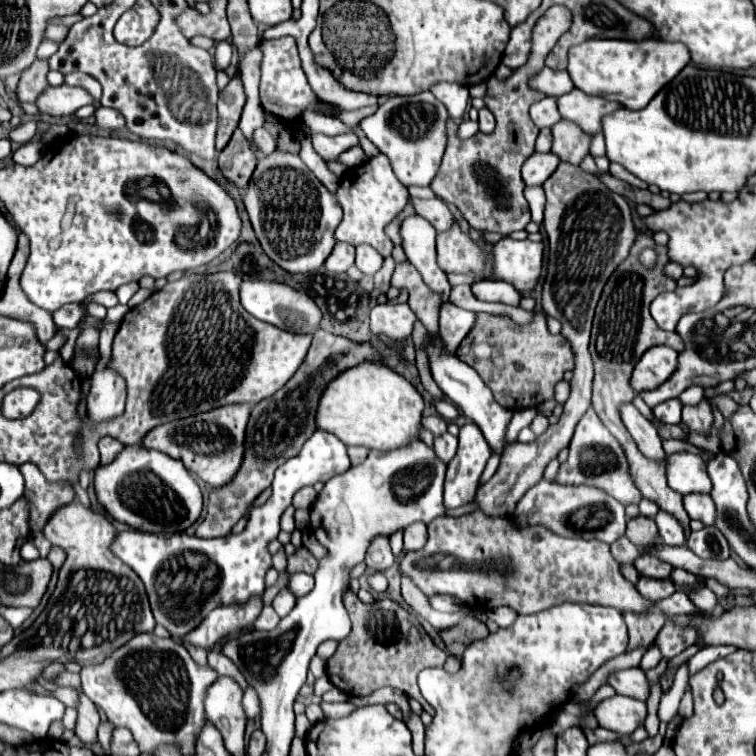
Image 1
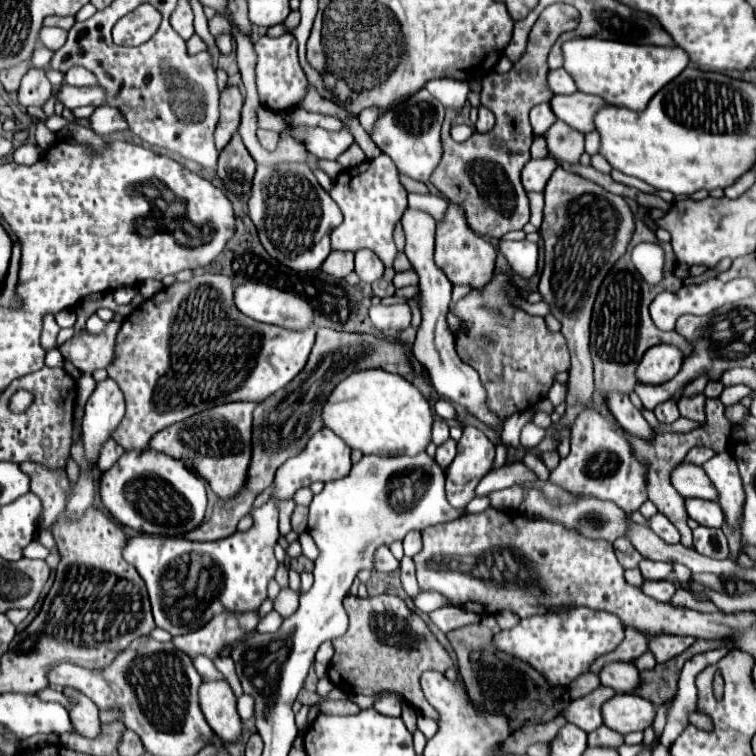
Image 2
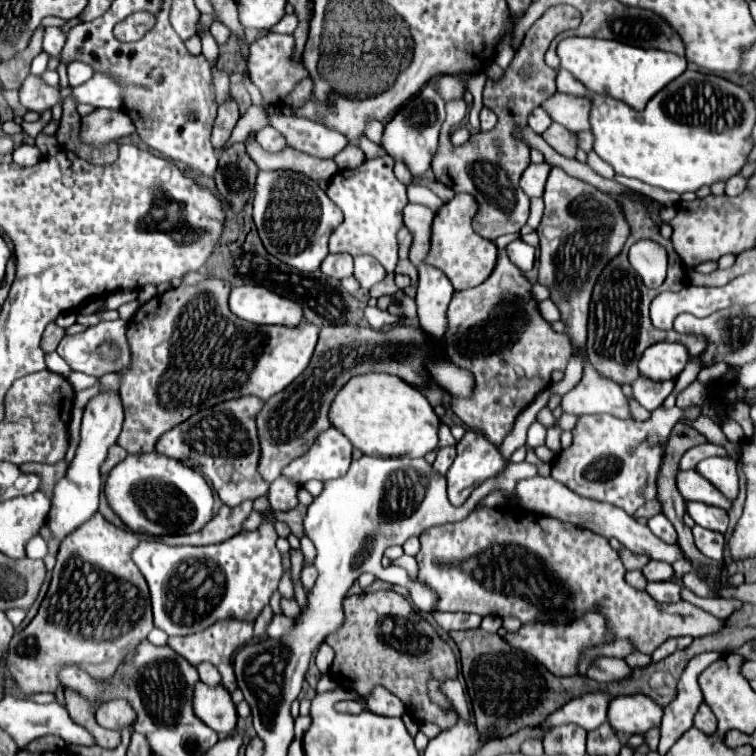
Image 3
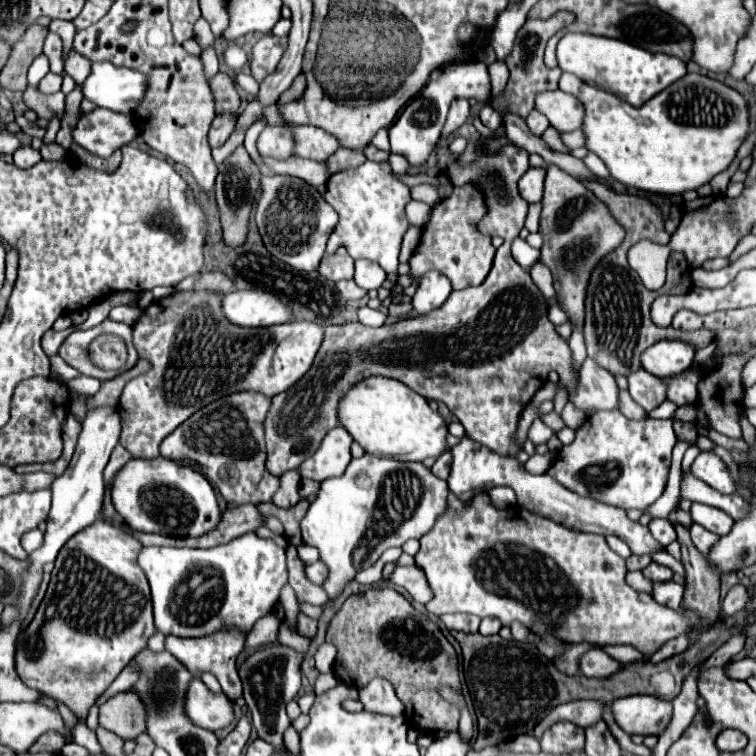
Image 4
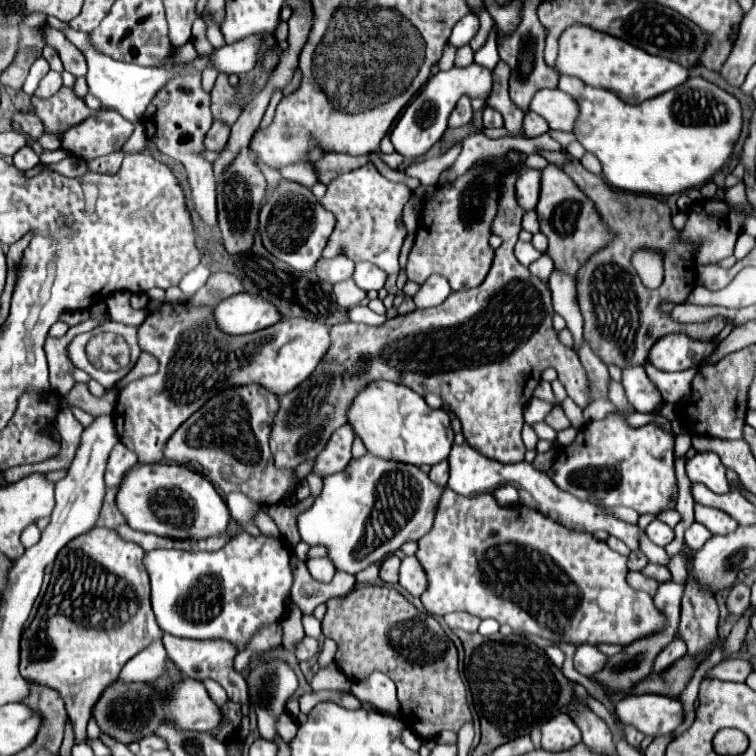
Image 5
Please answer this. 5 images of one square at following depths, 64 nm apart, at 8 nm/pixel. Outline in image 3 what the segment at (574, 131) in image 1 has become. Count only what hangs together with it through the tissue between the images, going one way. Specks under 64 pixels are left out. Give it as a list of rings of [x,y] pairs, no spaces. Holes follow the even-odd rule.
[[[552,124],[544,134],[542,138],[560,154],[568,156],[568,158],[574,158],[576,154],[576,138],[574,138],[574,132],[568,132],[564,126],[560,124]]]

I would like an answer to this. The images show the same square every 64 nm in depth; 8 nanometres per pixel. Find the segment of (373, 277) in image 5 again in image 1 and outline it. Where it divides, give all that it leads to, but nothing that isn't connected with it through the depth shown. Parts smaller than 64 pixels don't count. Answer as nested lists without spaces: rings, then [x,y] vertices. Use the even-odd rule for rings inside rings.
[[[368,244],[356,248],[356,266],[362,270],[362,274],[374,276],[382,268],[382,262],[384,258],[378,252],[374,252],[374,248],[370,248]]]

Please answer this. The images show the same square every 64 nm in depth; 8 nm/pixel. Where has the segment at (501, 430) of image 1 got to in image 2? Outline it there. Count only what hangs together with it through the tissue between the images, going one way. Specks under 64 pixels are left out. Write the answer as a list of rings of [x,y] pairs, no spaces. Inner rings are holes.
[[[405,211],[401,218],[401,224],[404,234],[406,234],[406,250],[404,252],[406,252],[410,264],[414,266],[414,270],[420,278],[422,324],[418,328],[412,352],[416,356],[416,360],[428,370],[430,380],[432,380],[438,394],[464,406],[482,424],[494,426],[498,420],[496,420],[496,416],[490,416],[490,412],[486,410],[486,392],[480,384],[478,372],[472,366],[464,364],[454,350],[454,334],[450,332],[450,326],[446,320],[448,308],[450,308],[452,284],[446,278],[446,274],[440,268],[436,268],[434,258],[432,258],[435,248],[436,222],[432,216],[423,211]]]

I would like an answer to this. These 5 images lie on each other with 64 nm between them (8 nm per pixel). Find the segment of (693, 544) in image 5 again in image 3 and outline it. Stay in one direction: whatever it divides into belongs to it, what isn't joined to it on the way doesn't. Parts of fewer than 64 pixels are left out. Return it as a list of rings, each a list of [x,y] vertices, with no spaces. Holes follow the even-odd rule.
[[[694,526],[692,532],[694,532],[694,542],[704,556],[714,558],[714,560],[722,560],[722,556],[724,556],[724,536],[720,532],[712,532],[712,530],[706,530],[702,526]]]

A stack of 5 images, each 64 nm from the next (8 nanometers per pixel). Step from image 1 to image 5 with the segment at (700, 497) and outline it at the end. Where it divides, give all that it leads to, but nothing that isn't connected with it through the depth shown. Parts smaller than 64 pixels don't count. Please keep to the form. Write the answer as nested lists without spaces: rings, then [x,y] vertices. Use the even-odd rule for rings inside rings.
[[[694,506],[694,516],[696,522],[704,524],[712,534],[730,534],[738,528],[738,524],[722,510],[718,508],[708,508],[708,506]]]

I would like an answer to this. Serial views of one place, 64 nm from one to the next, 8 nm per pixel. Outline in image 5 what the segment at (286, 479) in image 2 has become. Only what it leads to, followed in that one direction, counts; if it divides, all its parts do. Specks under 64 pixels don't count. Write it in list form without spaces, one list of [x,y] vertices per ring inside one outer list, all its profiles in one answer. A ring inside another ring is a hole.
[[[350,424],[338,428],[332,434],[326,448],[318,454],[314,472],[322,478],[328,474],[334,474],[334,472],[342,472],[352,458],[352,454],[350,454],[352,440],[354,440],[354,430],[350,430]]]

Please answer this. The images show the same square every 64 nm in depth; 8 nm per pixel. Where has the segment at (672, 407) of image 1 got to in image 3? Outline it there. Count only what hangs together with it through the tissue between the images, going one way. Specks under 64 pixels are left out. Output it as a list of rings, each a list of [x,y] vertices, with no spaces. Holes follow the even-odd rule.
[[[674,406],[670,410],[654,410],[652,418],[646,422],[618,420],[610,414],[580,416],[576,428],[572,430],[574,442],[570,448],[560,452],[552,464],[550,476],[580,496],[610,502],[632,516],[640,506],[654,500],[658,494],[658,472],[662,468],[666,442],[674,424],[680,418],[696,420],[700,414],[700,406],[690,406],[684,410]]]

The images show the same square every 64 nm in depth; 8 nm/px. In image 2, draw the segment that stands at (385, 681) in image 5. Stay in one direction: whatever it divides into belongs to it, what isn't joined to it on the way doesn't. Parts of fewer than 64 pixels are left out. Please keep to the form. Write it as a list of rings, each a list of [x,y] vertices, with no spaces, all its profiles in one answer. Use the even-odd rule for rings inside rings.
[[[378,694],[376,702],[374,702],[374,710],[384,716],[400,716],[402,700],[398,700],[396,696],[390,696],[390,694]]]

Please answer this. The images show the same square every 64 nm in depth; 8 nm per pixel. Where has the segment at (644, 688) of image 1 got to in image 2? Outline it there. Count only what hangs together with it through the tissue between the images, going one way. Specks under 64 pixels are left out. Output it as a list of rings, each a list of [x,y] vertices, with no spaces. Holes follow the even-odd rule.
[[[628,662],[604,664],[604,668],[598,672],[598,678],[604,686],[614,688],[616,692],[630,692],[640,684],[636,666]]]

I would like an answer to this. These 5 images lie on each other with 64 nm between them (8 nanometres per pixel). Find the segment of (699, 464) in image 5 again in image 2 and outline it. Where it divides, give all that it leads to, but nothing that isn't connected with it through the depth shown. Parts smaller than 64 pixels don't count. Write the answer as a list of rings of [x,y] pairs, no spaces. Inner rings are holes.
[[[720,452],[708,462],[704,462],[702,468],[720,492],[720,506],[724,510],[726,522],[732,526],[732,530],[738,530],[738,520],[744,504],[744,490],[734,456],[730,456],[730,452]]]

